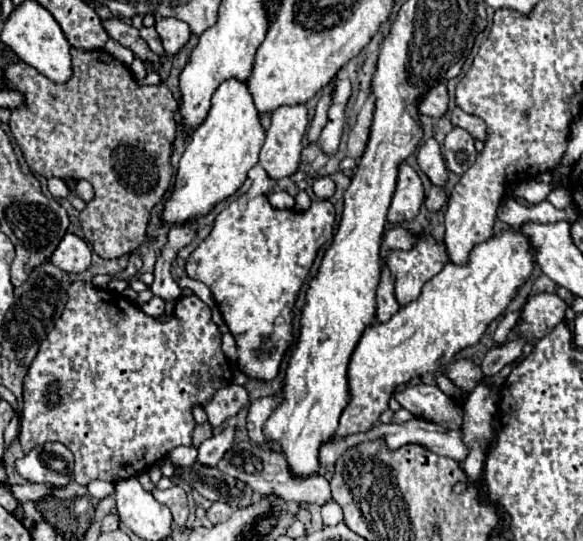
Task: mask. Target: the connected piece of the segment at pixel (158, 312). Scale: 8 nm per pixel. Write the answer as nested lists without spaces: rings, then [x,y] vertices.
[[[153,297],[151,301],[147,301],[147,303],[143,305],[143,311],[145,311],[147,315],[151,315],[151,317],[161,317],[163,311],[165,311],[165,301],[163,301],[161,297]]]

